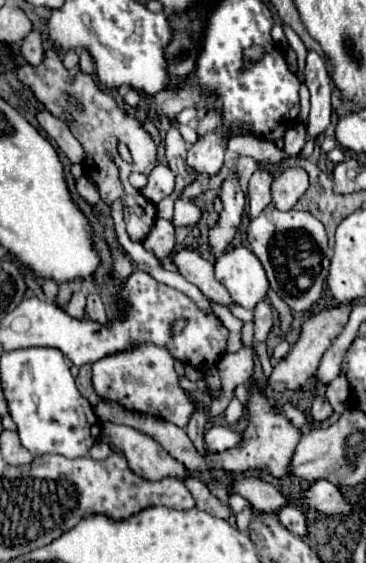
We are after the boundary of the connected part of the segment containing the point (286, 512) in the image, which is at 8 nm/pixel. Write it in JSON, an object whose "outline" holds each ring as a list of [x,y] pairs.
{"outline":[[[285,505],[285,507],[281,507],[275,515],[277,515],[279,523],[281,523],[287,531],[305,537],[305,533],[307,533],[307,523],[305,523],[305,515],[303,515],[303,511],[301,511],[299,507],[295,507],[295,505]]]}

